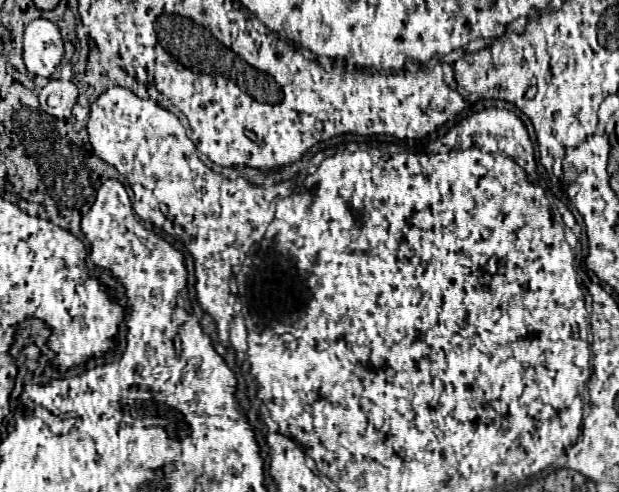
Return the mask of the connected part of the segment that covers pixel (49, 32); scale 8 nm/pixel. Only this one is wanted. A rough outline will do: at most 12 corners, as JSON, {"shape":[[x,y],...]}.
{"shape":[[39,17],[23,35],[31,75],[51,77],[63,57],[57,25]]}

